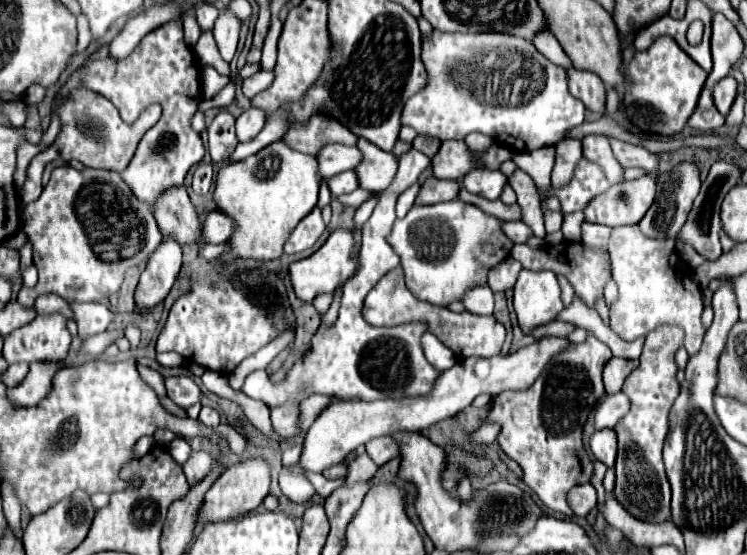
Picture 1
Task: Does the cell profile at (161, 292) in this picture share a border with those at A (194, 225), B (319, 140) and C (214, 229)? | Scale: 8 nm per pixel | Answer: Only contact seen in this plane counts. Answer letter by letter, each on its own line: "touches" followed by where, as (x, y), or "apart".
A: touches (173, 239)
B: apart
C: apart

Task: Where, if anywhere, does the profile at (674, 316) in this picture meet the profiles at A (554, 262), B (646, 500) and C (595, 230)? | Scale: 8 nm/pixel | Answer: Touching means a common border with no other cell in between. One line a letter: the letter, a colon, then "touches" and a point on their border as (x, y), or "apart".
A: touches (609, 264)
B: touches (670, 326)
C: touches (609, 239)

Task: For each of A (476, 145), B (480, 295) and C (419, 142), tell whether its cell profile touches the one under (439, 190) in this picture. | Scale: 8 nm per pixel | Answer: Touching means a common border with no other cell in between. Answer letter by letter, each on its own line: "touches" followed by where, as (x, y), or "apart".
A: apart
B: apart
C: apart

